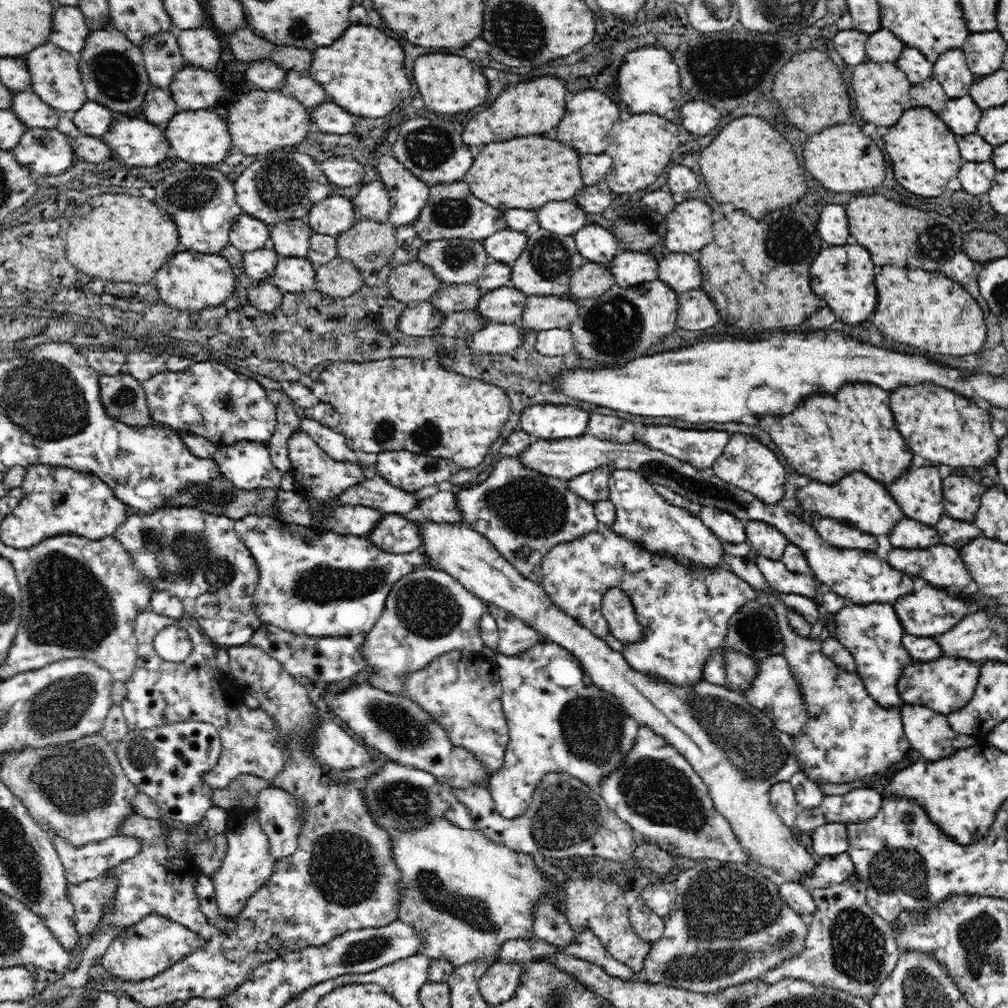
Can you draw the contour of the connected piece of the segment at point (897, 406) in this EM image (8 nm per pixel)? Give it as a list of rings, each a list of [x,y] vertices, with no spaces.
[[[918,384],[918,386],[904,386],[890,394],[890,408],[896,418],[897,430],[905,439],[906,445],[913,455],[922,457],[931,466],[946,465],[951,468],[957,466],[972,466],[981,471],[988,465],[995,465],[999,454],[999,438],[992,432],[991,416],[982,410],[972,400],[956,394],[953,390],[946,390],[934,384]]]

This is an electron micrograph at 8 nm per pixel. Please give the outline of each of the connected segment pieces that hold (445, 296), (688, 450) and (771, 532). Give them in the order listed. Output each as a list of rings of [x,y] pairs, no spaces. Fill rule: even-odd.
[[[475,282],[463,285],[448,284],[440,287],[440,290],[432,294],[428,301],[445,316],[476,309],[483,293]]]
[[[650,426],[642,441],[700,470],[712,468],[724,452],[731,436],[718,430],[684,430],[674,426]]]
[[[745,522],[746,538],[750,541],[751,548],[765,558],[781,561],[789,540],[775,526],[767,522]]]

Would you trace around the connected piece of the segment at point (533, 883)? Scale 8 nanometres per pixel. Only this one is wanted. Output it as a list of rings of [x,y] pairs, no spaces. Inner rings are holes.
[[[435,818],[431,823],[427,823],[426,826],[422,828],[412,828],[412,830],[400,830],[400,834],[398,834],[398,838],[394,838],[393,844],[393,860],[397,864],[397,868],[400,869],[401,875],[403,876],[403,886],[405,888],[404,891],[402,891],[401,898],[400,898],[400,910],[398,913],[398,919],[406,925],[412,926],[413,930],[416,931],[418,935],[420,935],[423,938],[423,942],[421,944],[421,950],[418,951],[418,954],[422,954],[426,957],[429,957],[432,959],[440,959],[444,958],[447,959],[454,967],[458,966],[464,966],[465,963],[473,963],[474,960],[483,960],[483,963],[486,963],[489,966],[492,966],[494,963],[498,962],[498,952],[500,952],[500,947],[502,946],[503,942],[506,942],[510,939],[534,939],[534,914],[536,914],[536,910],[538,910],[538,904],[542,902],[542,900],[551,900],[553,902],[553,906],[557,908],[557,910],[560,910],[563,914],[566,916],[566,910],[565,910],[565,883],[559,882],[559,880],[555,880],[553,876],[545,876],[543,872],[541,872],[541,868],[539,866],[535,865],[533,855],[530,854],[524,854],[519,853],[517,850],[512,850],[511,848],[508,848],[505,844],[502,844],[500,842],[494,842],[493,840],[490,840],[484,833],[481,832],[481,830],[464,830],[463,827],[456,826],[455,823],[451,823],[448,821],[448,819],[445,818]]]

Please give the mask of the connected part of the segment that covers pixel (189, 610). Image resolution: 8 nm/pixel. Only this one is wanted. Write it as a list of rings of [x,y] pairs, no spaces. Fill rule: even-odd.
[[[164,506],[154,510],[153,512],[133,514],[130,516],[128,515],[128,518],[121,523],[113,536],[128,551],[129,556],[132,557],[133,566],[141,573],[141,576],[144,576],[156,591],[164,590],[174,596],[177,596],[185,606],[186,616],[190,619],[192,618],[194,621],[197,621],[200,628],[203,629],[202,631],[214,643],[225,647],[240,646],[249,643],[252,638],[252,634],[256,633],[261,627],[262,622],[253,608],[254,591],[257,589],[259,581],[259,567],[257,566],[256,561],[254,561],[254,558],[251,556],[249,550],[246,548],[246,545],[238,538],[238,535],[234,530],[233,519],[222,514],[204,512],[196,507]]]

